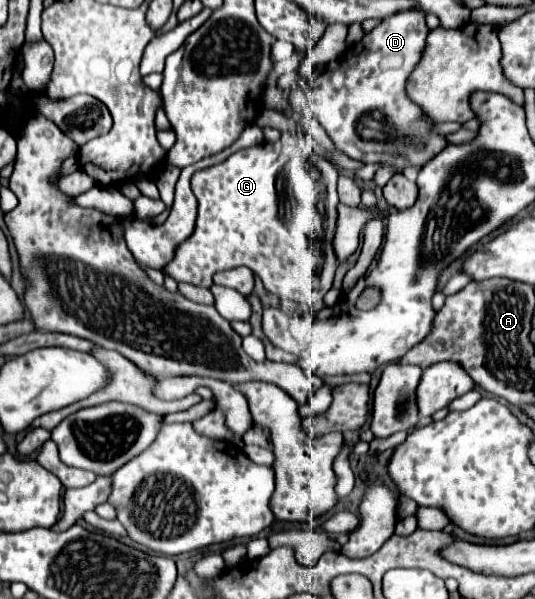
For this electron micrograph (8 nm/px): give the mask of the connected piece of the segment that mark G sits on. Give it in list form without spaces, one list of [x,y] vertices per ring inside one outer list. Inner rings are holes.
[[[283,132],[277,142],[263,142],[259,146],[243,148],[235,152],[231,158],[225,162],[199,170],[191,178],[191,188],[199,200],[199,216],[197,216],[197,226],[195,232],[181,242],[175,248],[173,260],[163,268],[165,276],[171,276],[175,282],[187,282],[193,286],[209,288],[213,282],[213,274],[221,270],[231,270],[239,266],[251,268],[265,284],[265,288],[283,298],[291,300],[297,304],[307,306],[311,312],[321,312],[325,308],[323,296],[331,288],[333,274],[337,268],[337,258],[331,250],[331,236],[335,230],[335,208],[337,208],[337,170],[331,162],[327,162],[321,156],[315,156],[313,150],[309,148],[309,136],[305,132]],[[305,164],[305,204],[301,200],[301,182],[289,182],[291,178],[281,178],[283,174],[289,174],[285,170],[291,170],[289,166],[303,166]],[[333,194],[333,206],[325,202],[325,212],[327,212],[327,236],[323,242],[323,266],[319,266],[317,272],[317,258],[313,254],[313,232],[315,232],[315,218],[317,218],[317,200],[319,196],[331,196]]]

